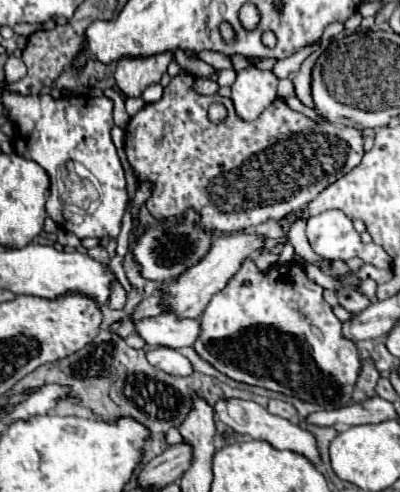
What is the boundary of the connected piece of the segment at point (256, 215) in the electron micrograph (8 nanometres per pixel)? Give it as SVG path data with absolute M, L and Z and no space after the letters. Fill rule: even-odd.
M174 76L166 86L162 100L146 104L126 128L126 158L134 168L136 180L154 184L146 200L148 212L156 220L182 222L188 210L200 214L198 226L202 230L236 232L242 228L258 226L266 220L280 220L284 214L298 210L316 198L332 182L354 170L364 156L362 132L340 124L314 122L312 118L290 110L282 100L274 100L256 120L240 122L234 114L230 98L200 96L192 90L192 76ZM220 102L226 106L226 118L218 124L210 122L208 108Z

